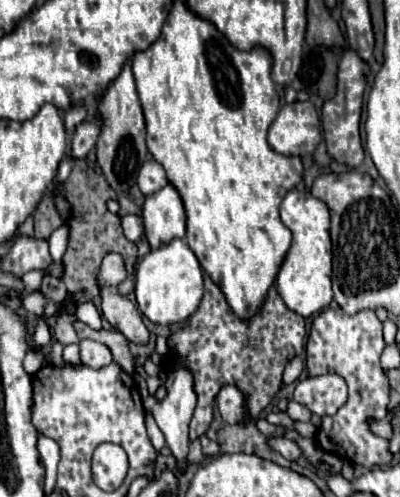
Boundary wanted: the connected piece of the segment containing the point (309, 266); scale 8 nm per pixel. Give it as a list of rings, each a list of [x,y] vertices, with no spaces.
[[[292,189],[280,205],[280,219],[292,231],[292,247],[276,277],[276,287],[286,307],[302,317],[310,317],[334,299],[332,295],[332,243],[330,243],[330,213],[322,201],[308,191]]]

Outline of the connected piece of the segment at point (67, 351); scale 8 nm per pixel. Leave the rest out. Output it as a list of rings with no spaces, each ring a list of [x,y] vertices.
[[[72,343],[72,345],[66,345],[64,347],[64,363],[70,363],[70,365],[80,365],[80,355],[78,355],[78,345]]]

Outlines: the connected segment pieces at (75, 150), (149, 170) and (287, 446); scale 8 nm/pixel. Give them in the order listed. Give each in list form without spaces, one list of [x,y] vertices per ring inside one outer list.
[[[84,121],[82,125],[78,125],[74,137],[72,137],[72,145],[70,145],[70,155],[74,159],[82,159],[86,157],[86,153],[96,145],[98,141],[98,133],[102,129],[102,121]]]
[[[146,161],[138,173],[138,187],[144,195],[150,195],[150,193],[156,193],[158,189],[166,187],[168,185],[168,179],[166,179],[166,173],[162,169],[160,163],[156,161]]]
[[[272,437],[268,443],[270,443],[270,447],[272,447],[274,451],[278,451],[278,453],[280,453],[284,459],[288,459],[288,461],[296,461],[296,459],[302,455],[300,445],[296,445],[296,441],[292,441],[292,439]]]

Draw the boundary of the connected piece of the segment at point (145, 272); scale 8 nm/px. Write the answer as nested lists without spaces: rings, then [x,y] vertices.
[[[174,239],[168,245],[152,249],[136,269],[136,303],[138,309],[158,325],[174,325],[186,321],[200,305],[204,295],[204,273],[194,251],[182,241]]]

